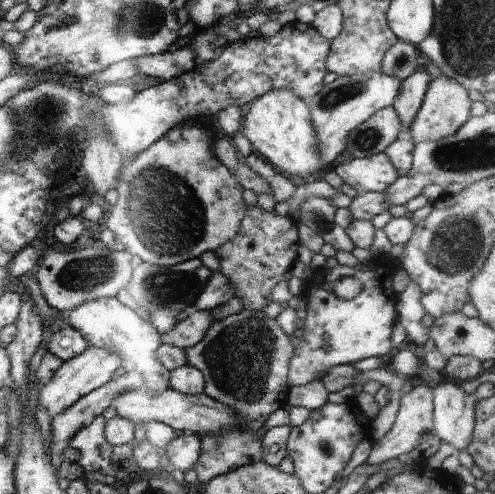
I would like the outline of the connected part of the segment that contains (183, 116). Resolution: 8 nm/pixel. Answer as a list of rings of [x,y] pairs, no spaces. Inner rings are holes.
[[[298,21],[286,24],[279,32],[270,37],[251,33],[236,42],[227,43],[218,58],[212,62],[208,62],[204,66],[196,66],[178,78],[151,86],[146,90],[136,90],[122,104],[106,106],[104,122],[108,124],[108,130],[114,134],[114,140],[119,143],[122,157],[132,160],[140,152],[147,150],[154,142],[166,136],[172,128],[178,128],[180,124],[188,123],[188,120],[196,116],[202,116],[202,114],[218,115],[228,106],[246,109],[254,100],[274,90],[292,92],[302,100],[315,96],[324,86],[324,77],[327,74],[326,60],[330,48],[331,42],[321,36],[313,25],[302,24]]]

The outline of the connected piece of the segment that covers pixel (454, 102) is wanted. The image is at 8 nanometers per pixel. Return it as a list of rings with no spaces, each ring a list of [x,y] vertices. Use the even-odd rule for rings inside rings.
[[[446,76],[432,78],[430,84],[428,84],[428,90],[424,94],[422,105],[409,128],[413,144],[426,142],[426,140],[440,140],[440,138],[456,134],[462,128],[464,122],[471,118],[471,108],[472,101],[469,98],[469,92],[466,91],[464,86]]]

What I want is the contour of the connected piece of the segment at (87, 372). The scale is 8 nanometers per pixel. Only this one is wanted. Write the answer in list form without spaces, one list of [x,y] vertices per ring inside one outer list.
[[[89,347],[80,356],[76,356],[68,361],[62,361],[62,365],[48,382],[42,386],[40,393],[40,406],[46,408],[46,412],[51,417],[58,416],[66,408],[70,408],[82,396],[87,396],[90,392],[98,389],[111,380],[111,375],[120,367],[120,358],[116,354],[108,354],[104,348]]]

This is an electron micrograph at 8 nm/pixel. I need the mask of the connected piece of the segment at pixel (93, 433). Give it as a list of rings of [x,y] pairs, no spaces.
[[[99,415],[90,425],[82,428],[72,440],[68,441],[68,447],[74,448],[80,453],[77,464],[87,476],[94,472],[112,476],[113,466],[111,462],[113,447],[105,436],[105,428],[109,419],[108,415]]]

